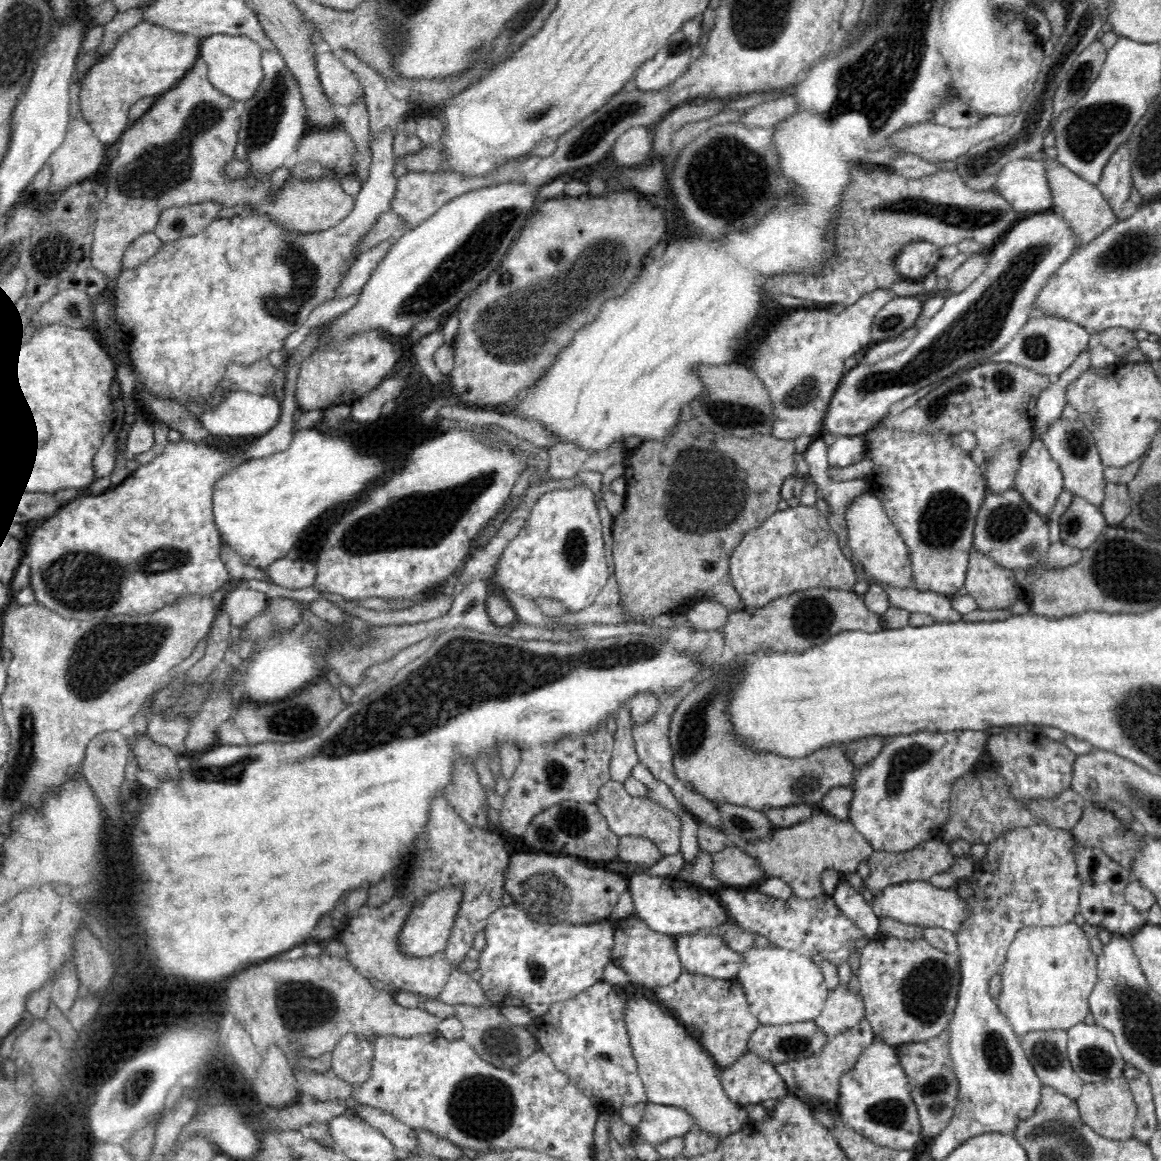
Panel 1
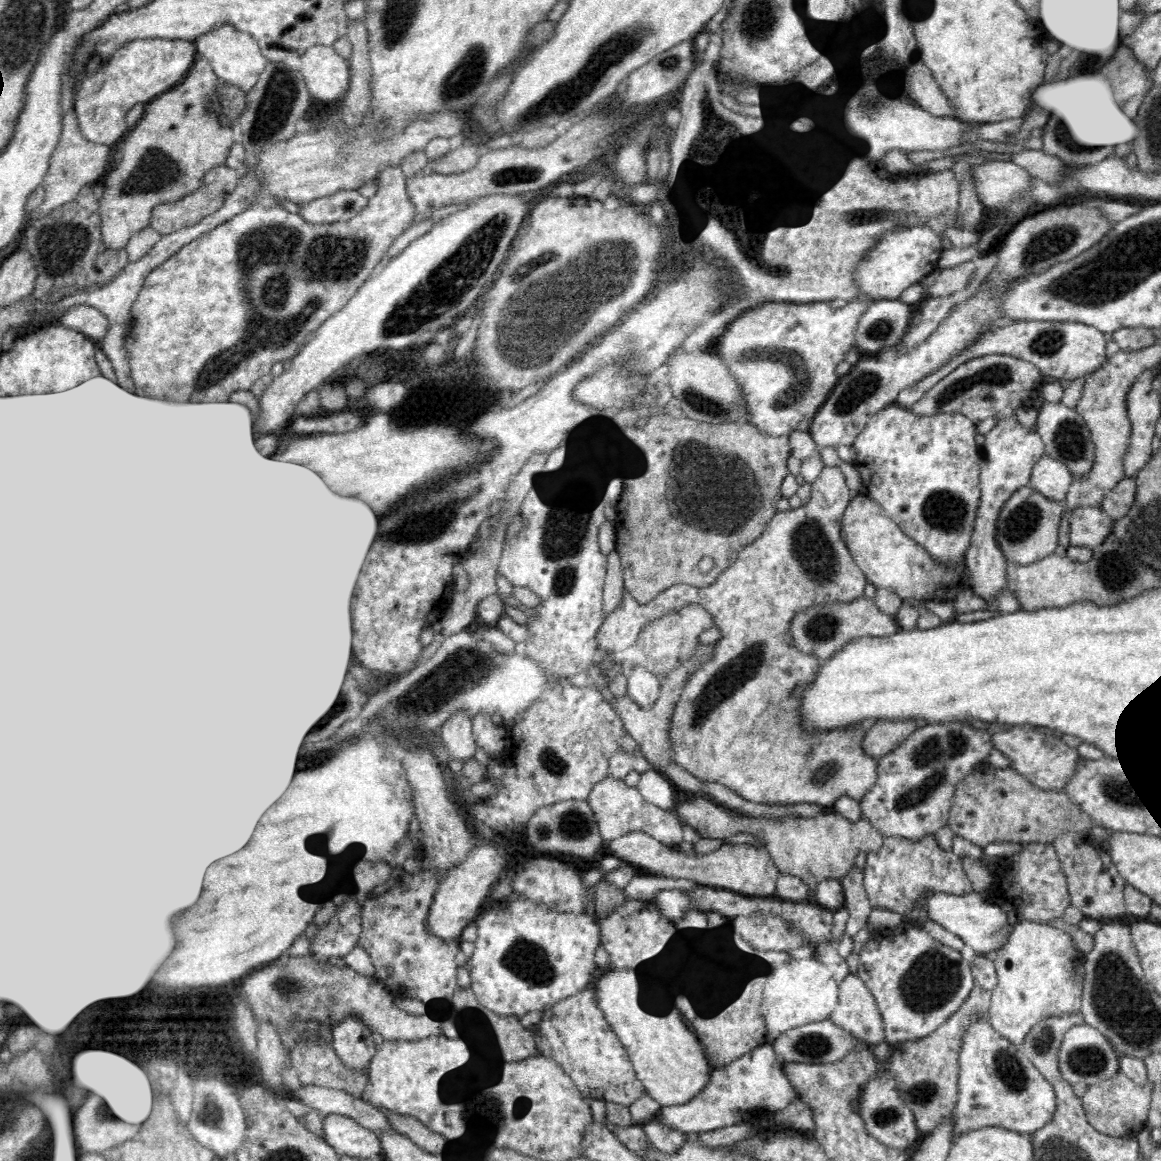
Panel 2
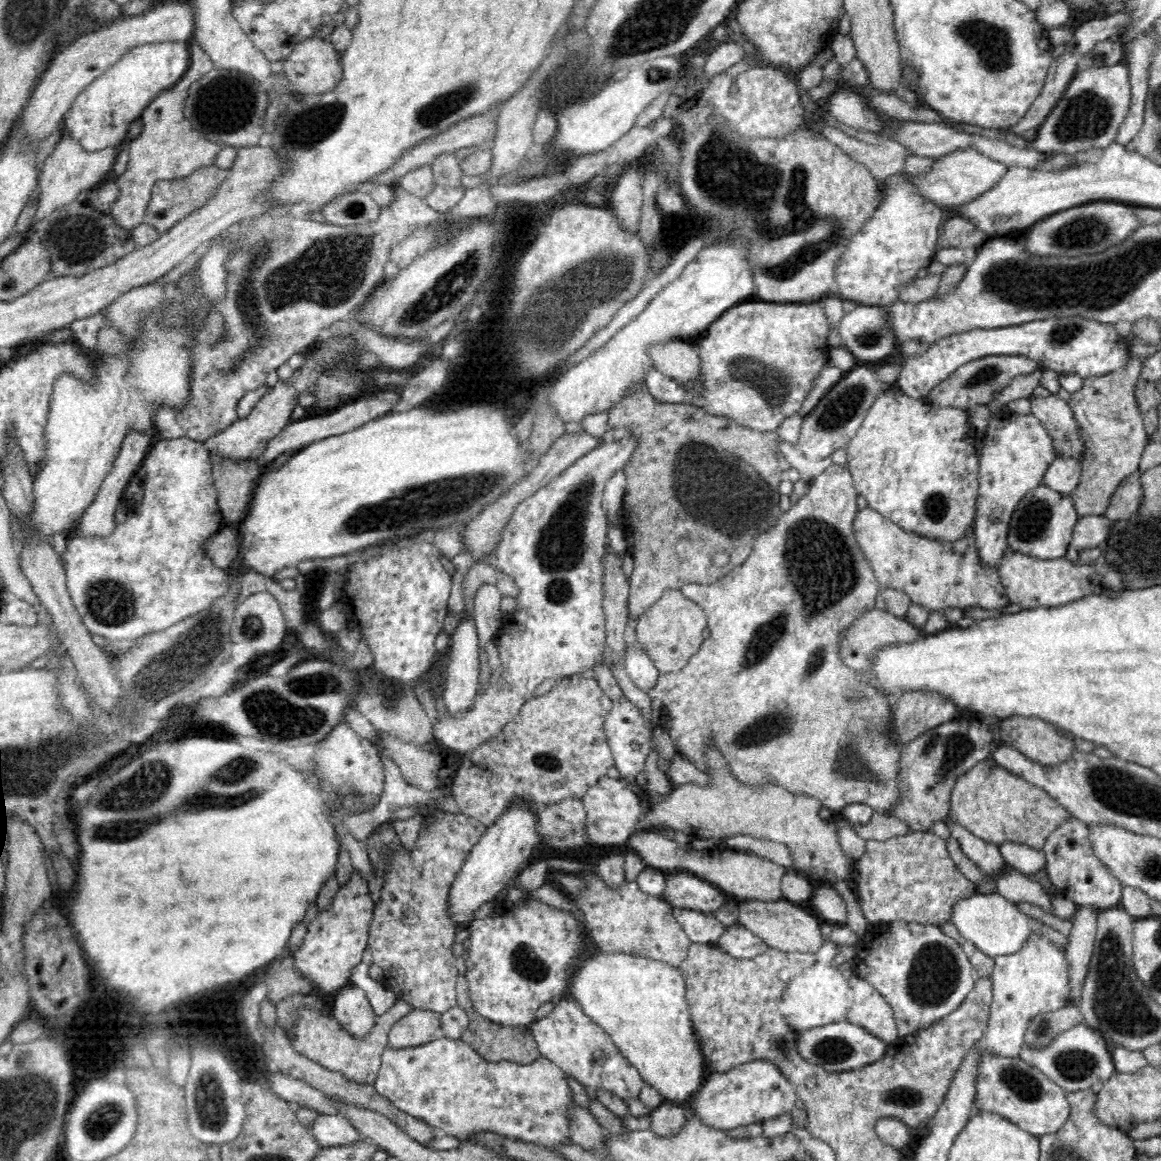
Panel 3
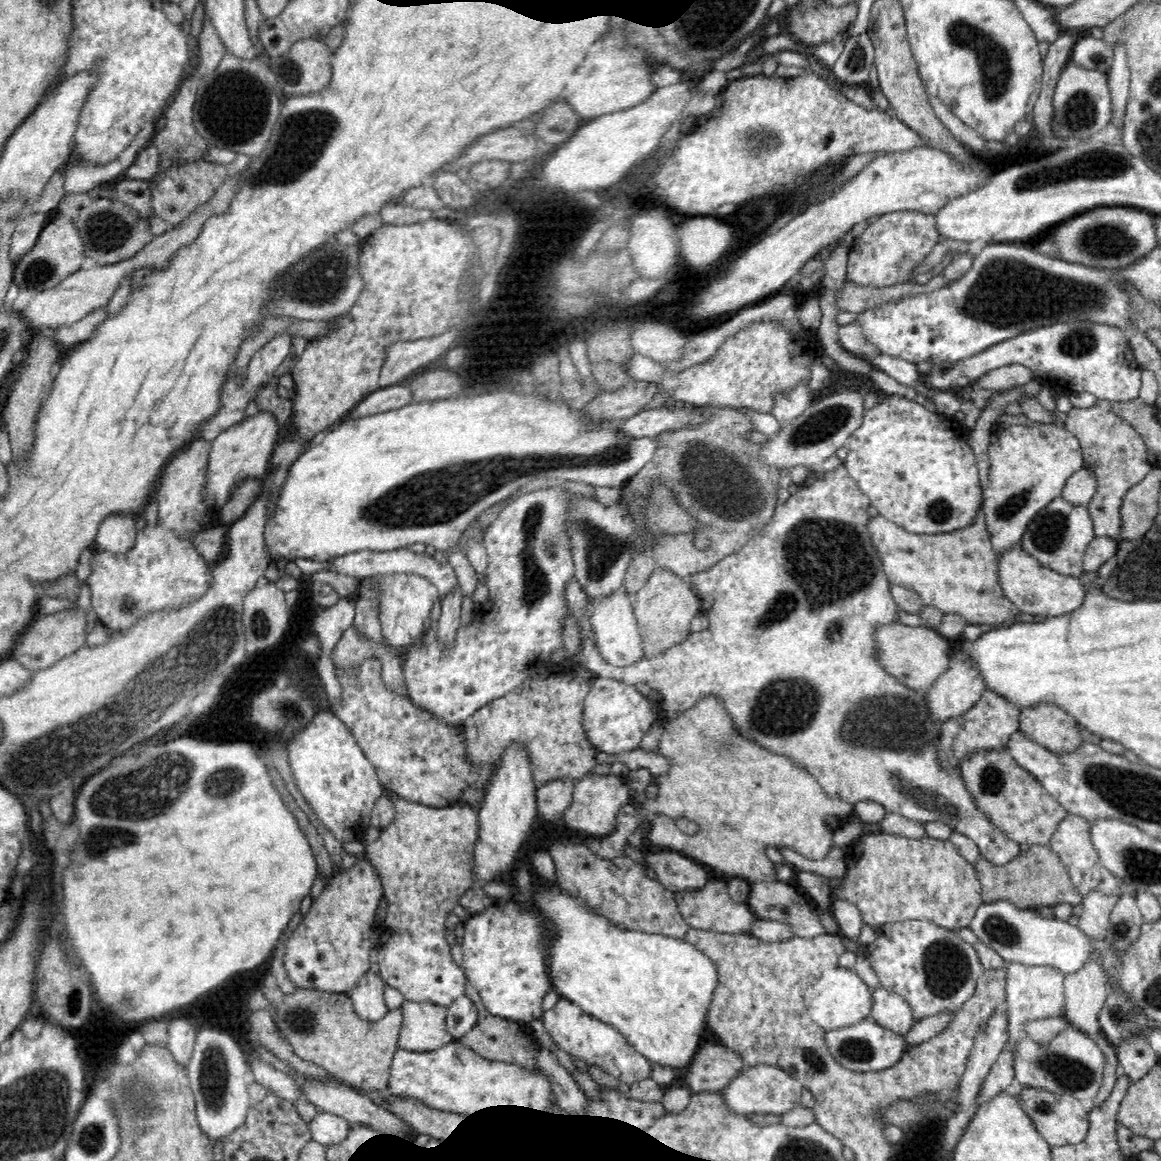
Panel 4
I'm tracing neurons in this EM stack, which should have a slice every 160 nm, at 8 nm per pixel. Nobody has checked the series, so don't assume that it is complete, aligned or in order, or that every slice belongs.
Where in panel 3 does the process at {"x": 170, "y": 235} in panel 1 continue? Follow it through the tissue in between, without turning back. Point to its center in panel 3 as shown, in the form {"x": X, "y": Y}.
{"x": 171, "y": 201}

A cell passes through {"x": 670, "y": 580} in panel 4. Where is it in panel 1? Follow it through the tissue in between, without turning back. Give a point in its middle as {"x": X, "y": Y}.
{"x": 707, "y": 615}

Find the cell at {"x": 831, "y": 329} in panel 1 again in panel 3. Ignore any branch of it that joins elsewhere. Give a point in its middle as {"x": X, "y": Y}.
{"x": 759, "y": 362}

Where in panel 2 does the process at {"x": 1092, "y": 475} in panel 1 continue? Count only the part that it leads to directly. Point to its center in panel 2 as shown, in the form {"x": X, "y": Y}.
{"x": 1064, "y": 432}

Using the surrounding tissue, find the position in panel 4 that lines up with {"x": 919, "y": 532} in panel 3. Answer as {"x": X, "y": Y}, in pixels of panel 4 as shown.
{"x": 922, "y": 536}

